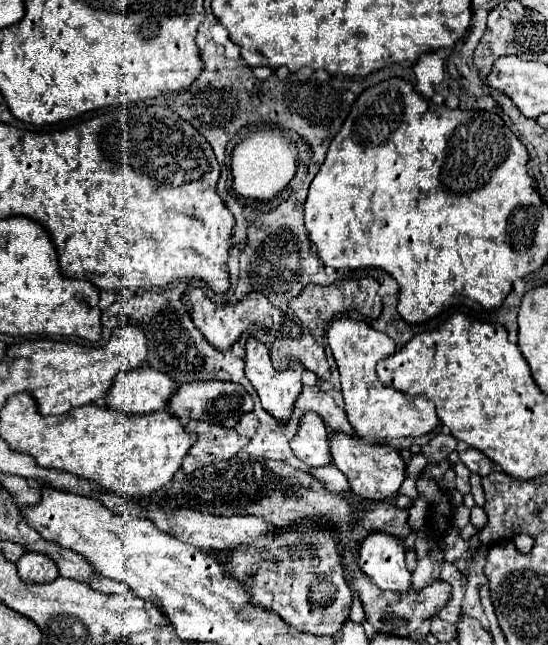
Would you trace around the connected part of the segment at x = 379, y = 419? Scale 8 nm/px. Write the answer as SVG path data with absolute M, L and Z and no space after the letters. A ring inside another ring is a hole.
M340 317L340 319L334 319L334 323L330 323L328 345L332 349L332 355L334 355L338 371L340 371L342 395L344 395L344 403L346 403L346 407L344 407L346 417L348 417L350 425L354 427L356 437L362 443L366 443L366 445L382 445L386 439L420 437L420 435L426 435L426 433L430 433L430 431L434 431L438 427L438 423L440 423L438 415L434 411L434 405L428 399L422 399L422 397L408 399L408 395L402 395L400 391L394 391L394 389L388 389L388 387L382 387L382 383L378 381L376 363L386 359L386 357L390 357L394 353L394 349L396 349L396 343L386 333L372 329L364 321L356 321L352 317Z

